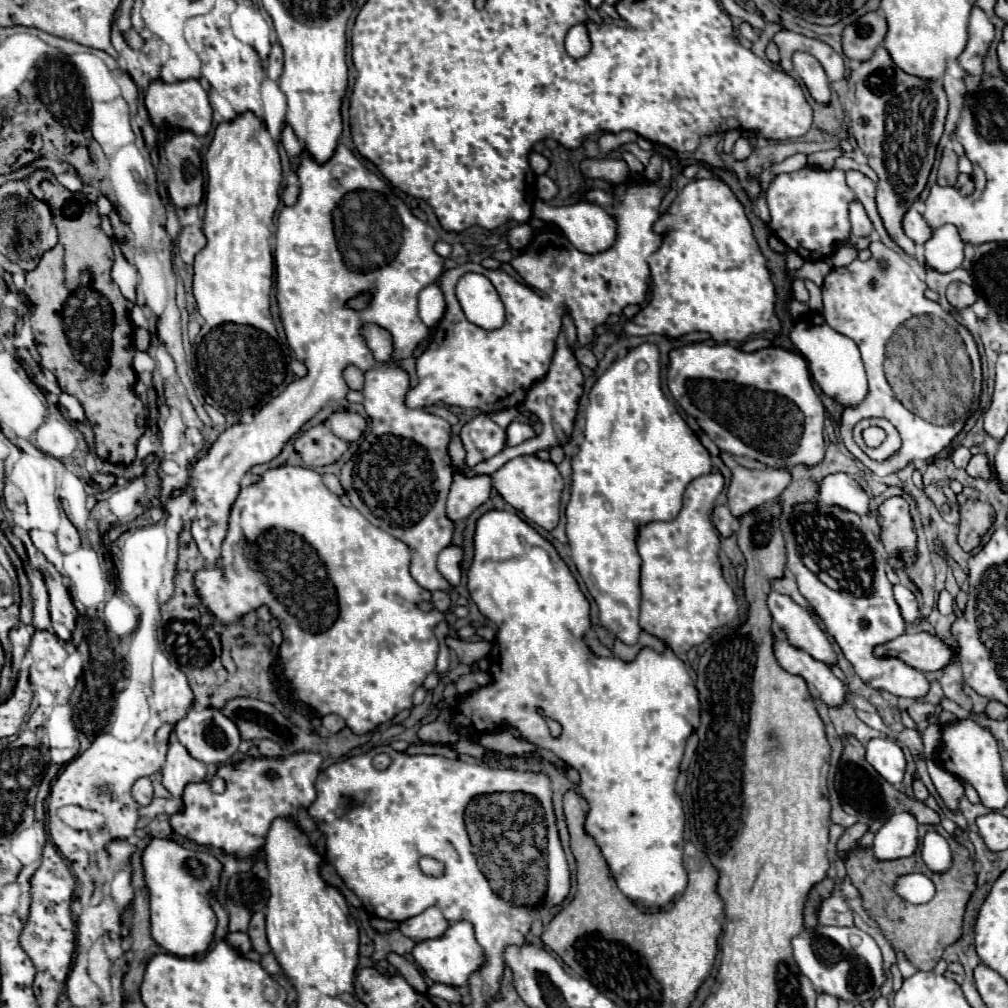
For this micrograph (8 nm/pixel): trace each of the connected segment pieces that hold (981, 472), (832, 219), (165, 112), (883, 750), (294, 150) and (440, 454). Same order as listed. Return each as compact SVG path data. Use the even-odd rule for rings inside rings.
M974 455L972 459L970 459L970 463L966 465L966 473L970 475L970 477L982 477L982 479L988 479L988 477L992 477L992 471L990 471L990 467L988 467L988 459L986 459L986 455Z
M804 167L794 173L780 173L768 193L768 209L770 209L770 229L772 233L784 241L792 251L796 251L806 261L820 261L834 253L834 249L850 239L850 221L848 221L848 205L854 199L852 189L846 185L846 173L840 169L816 169Z
M186 79L178 83L154 81L146 93L146 109L156 129L164 129L168 125L178 129L188 129L196 135L206 135L212 127L212 107L208 103L208 93L194 79Z
M878 737L870 739L866 745L866 761L892 785L900 785L904 771L906 771L906 759L898 743Z
M286 123L286 127L284 127L284 131L282 131L282 145L284 145L286 153L292 157L292 165L296 167L296 165L298 165L298 157L300 157L304 145L302 145L302 141L294 135L294 131L292 131L292 127L290 127L288 123Z
M366 325L364 337L374 351L378 367L366 371L364 383L364 409L372 421L370 435L362 441L354 459L350 459L340 473L340 483L352 505L376 527L392 537L408 543L412 561L412 579L428 591L452 589L436 569L438 553L448 547L452 539L452 521L446 517L444 505L454 477L454 465L448 455L450 423L426 413L424 409L408 409L404 405L406 391L410 389L408 375L392 361L390 335L376 327ZM384 435L400 439L382 439Z

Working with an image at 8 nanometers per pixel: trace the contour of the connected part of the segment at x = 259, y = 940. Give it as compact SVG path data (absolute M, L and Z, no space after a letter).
M254 913L252 915L248 935L250 935L250 941L252 941L252 949L256 949L258 953L270 953L270 945L268 945L268 939L266 939L266 929L264 929L264 913Z

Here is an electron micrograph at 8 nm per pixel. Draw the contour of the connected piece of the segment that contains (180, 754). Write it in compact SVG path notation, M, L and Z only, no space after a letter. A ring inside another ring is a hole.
M178 741L170 743L166 763L162 767L162 783L172 793L172 797L180 797L188 783L200 783L206 779L206 765L186 751L186 747Z

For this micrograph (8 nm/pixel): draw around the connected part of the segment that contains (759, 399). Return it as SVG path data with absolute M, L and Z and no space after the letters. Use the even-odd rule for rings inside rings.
M692 343L670 351L666 379L676 403L698 421L698 425L722 451L736 457L756 459L774 469L816 465L822 461L824 405L812 387L808 365L802 355L786 351L782 347L766 347L754 353L744 353L734 349L732 345Z

